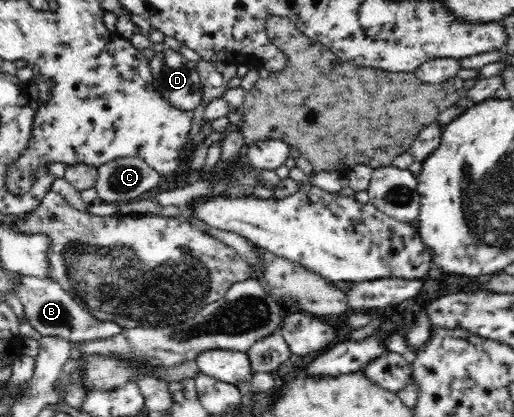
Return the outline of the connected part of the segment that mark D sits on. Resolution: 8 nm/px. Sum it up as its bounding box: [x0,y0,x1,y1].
[150,52,204,112]

